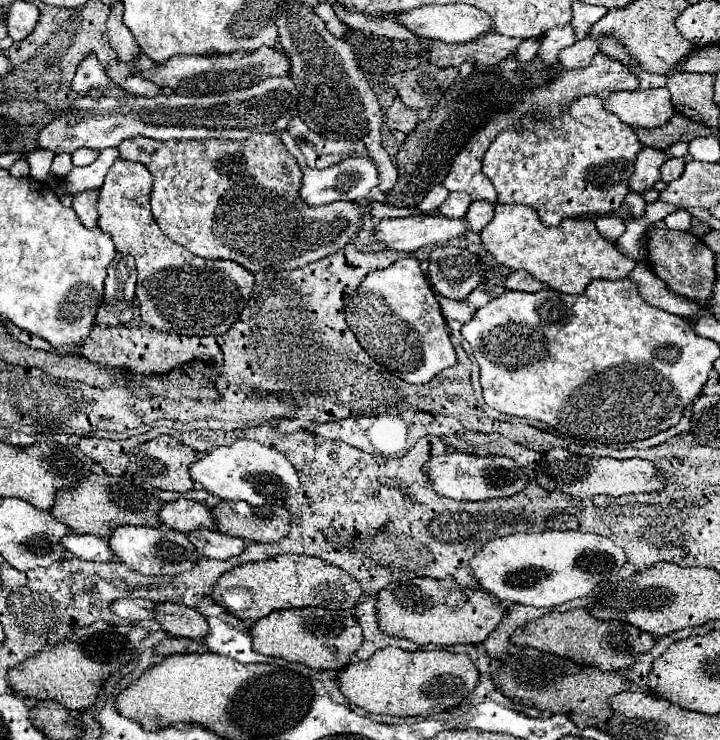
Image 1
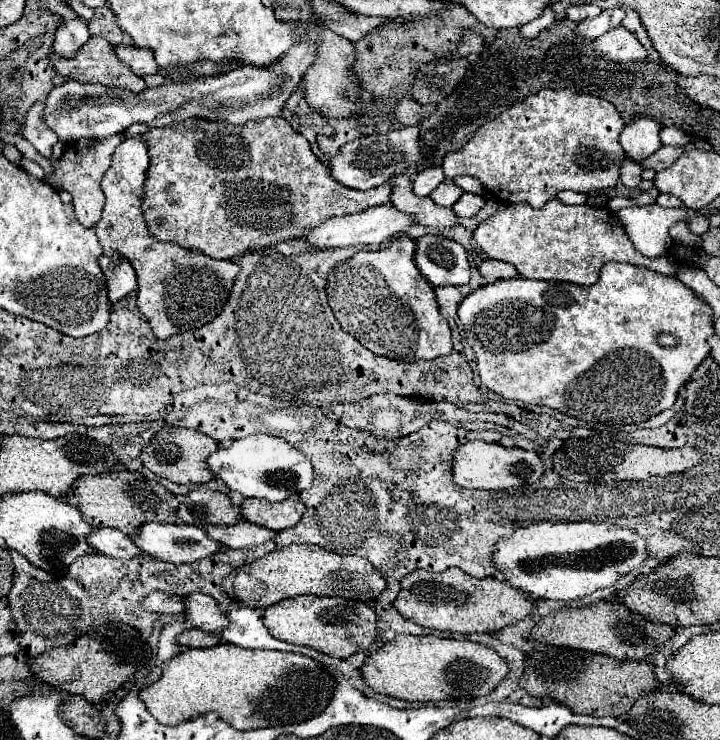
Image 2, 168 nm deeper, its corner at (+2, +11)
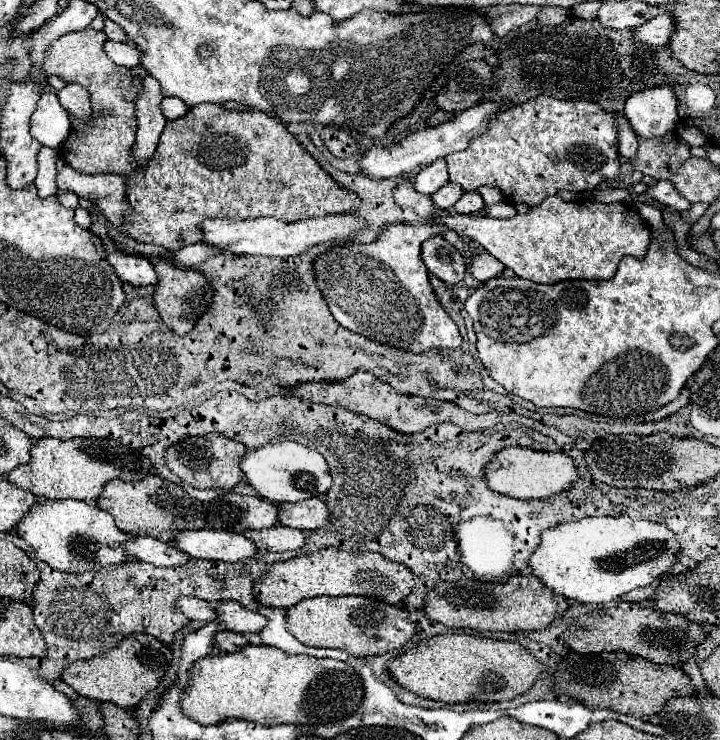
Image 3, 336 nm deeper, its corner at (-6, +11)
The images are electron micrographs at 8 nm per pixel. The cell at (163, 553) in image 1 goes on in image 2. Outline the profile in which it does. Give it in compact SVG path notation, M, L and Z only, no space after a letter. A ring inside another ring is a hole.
M162 522L142 524L138 536L134 536L134 542L144 554L174 564L196 562L222 548L220 542L214 542L198 526Z

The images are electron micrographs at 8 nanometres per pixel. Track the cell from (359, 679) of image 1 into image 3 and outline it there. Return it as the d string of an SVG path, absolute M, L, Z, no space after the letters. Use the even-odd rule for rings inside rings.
M444 634L430 636L416 644L416 648L390 660L386 666L390 676L406 690L424 694L424 698L442 700L446 704L456 702L500 702L510 700L536 682L542 672L542 664L516 642L502 642L492 638L474 638L468 634Z

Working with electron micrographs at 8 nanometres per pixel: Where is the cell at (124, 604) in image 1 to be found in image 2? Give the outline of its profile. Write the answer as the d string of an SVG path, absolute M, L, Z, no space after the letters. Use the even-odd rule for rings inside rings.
M152 592L142 600L144 608L150 612L158 614L182 614L184 612L184 600L180 596L172 594L162 594L162 592Z

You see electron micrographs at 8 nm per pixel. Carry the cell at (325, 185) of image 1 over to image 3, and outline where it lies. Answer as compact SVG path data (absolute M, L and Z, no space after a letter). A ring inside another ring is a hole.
M498 102L478 104L474 108L464 110L462 114L458 114L450 122L444 122L434 128L424 128L424 130L412 132L412 134L404 136L400 142L394 142L390 148L388 146L372 146L368 152L364 152L360 156L360 162L358 162L360 174L368 176L370 180L388 180L388 178L398 178L398 176L410 174L412 170L416 170L420 166L428 166L438 158L444 158L452 152L466 148L474 136L482 134L488 128L490 120L494 120L494 116L498 116L498 110L500 110Z

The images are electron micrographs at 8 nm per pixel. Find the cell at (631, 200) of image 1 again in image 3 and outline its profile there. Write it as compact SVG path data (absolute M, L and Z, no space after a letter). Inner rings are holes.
M622 112L620 114L614 114L614 118L616 118L616 122L618 122L618 142L620 142L620 156L624 158L624 160L628 160L628 162L634 162L634 158L636 158L636 150L638 150L638 138L634 136L634 132L632 132L632 128L626 124L626 118L622 116Z

